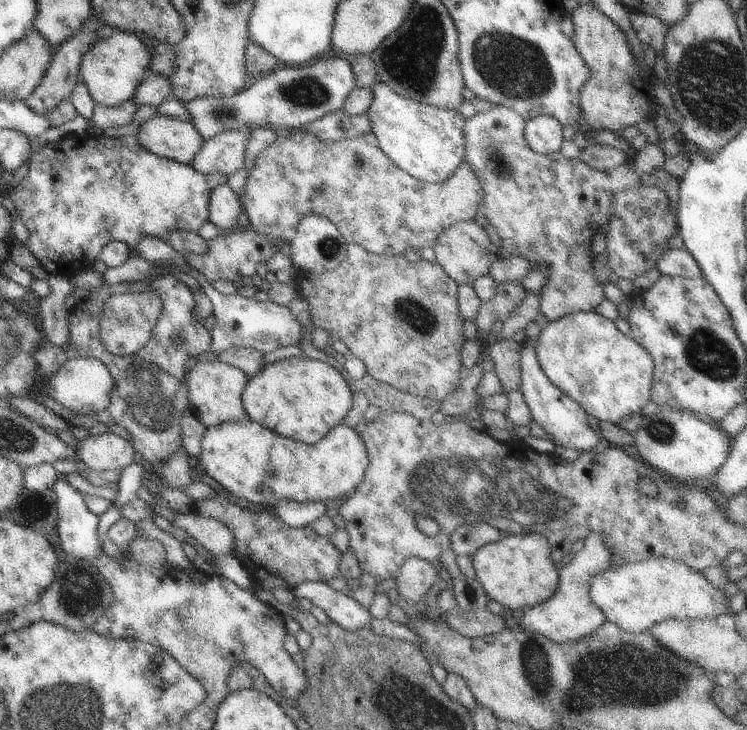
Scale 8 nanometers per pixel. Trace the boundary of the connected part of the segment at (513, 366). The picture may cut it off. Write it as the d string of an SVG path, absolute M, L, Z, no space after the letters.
M520 337L501 338L489 346L487 353L495 364L495 371L502 382L504 394L521 388L521 340Z

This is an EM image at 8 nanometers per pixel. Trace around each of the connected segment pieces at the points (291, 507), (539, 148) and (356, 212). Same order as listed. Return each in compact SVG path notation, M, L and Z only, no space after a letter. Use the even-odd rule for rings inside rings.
M280 500L274 507L275 512L292 528L300 526L310 527L312 522L324 516L330 505L320 502L306 501L303 503L294 500Z
M538 115L525 121L524 138L527 145L542 156L558 153L564 139L562 124L553 116Z
M369 132L339 141L320 140L314 134L278 137L271 142L254 162L244 192L240 197L250 226L268 238L291 240L299 221L308 214L319 214L342 233L348 244L359 244L378 256L403 256L408 248L434 248L444 230L457 222L475 220L484 200L484 190L472 166L464 160L454 174L440 184L422 181L404 172L392 162L382 148L376 134Z

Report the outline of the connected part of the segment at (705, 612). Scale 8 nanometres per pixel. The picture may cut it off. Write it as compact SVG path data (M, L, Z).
M664 557L620 564L596 574L590 580L590 598L604 612L608 621L622 630L636 634L648 631L651 626L666 619L708 620L730 614L728 609L731 608L731 599L726 596L725 590L712 586L703 573L696 572L687 564Z

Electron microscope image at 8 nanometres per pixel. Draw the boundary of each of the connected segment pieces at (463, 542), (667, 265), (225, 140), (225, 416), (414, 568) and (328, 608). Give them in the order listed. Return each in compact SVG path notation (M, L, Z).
M481 522L472 525L460 525L450 537L452 550L457 555L472 557L473 554L486 544L504 538L505 534L491 524Z
M670 249L658 261L656 266L662 276L686 277L693 279L702 277L699 262L688 252L688 249Z
M222 132L212 140L203 142L190 166L200 174L233 175L245 163L246 143L251 132Z
M216 357L200 361L188 372L186 378L189 407L207 428L220 426L222 423L248 422L251 418L242 404L241 396L249 379L243 370L220 362Z
M414 557L408 558L404 564L399 568L398 576L396 577L399 595L404 602L417 603L419 600L426 599L426 594L432 585L437 580L438 571L434 568L432 562L422 560L422 558Z
M304 581L291 591L299 600L309 599L322 608L326 616L348 631L358 630L369 625L371 612L358 604L345 591L335 590L320 581Z

